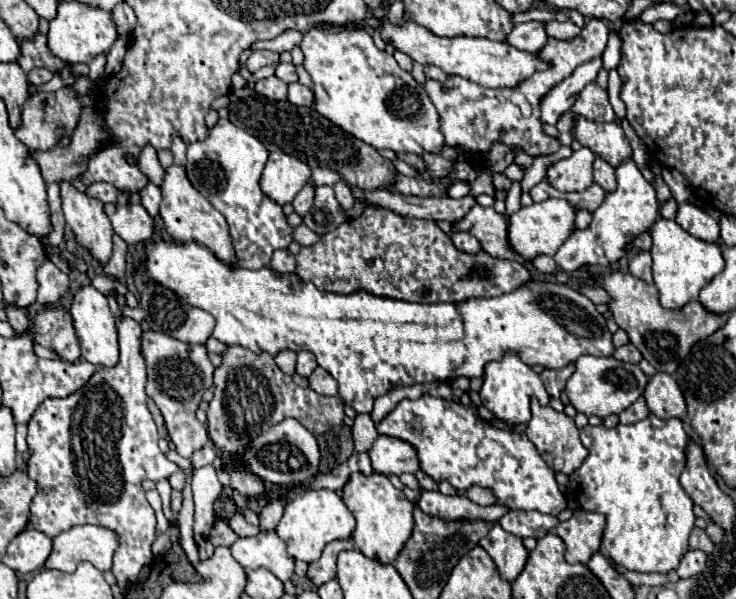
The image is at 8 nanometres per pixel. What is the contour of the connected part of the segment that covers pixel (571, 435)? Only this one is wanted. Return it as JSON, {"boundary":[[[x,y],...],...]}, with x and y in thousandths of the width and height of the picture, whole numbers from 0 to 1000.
{"boundary":[[[727,664],[721,668],[721,688],[724,688],[724,698],[716,708],[713,725],[727,741],[730,755],[738,758],[740,765],[751,765],[751,778],[757,781],[757,788],[765,788],[770,795],[779,791],[789,778],[789,771],[795,768],[795,761],[798,761],[798,751],[795,751],[795,745],[787,735],[787,718],[781,711],[779,698],[768,694],[765,688],[751,684],[749,678],[735,678]]]}

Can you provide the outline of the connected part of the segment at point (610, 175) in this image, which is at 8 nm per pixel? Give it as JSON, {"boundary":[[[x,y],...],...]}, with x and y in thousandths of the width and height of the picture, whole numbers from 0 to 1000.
{"boundary":[[[808,264],[806,294],[808,294],[808,304],[817,314],[822,314],[825,321],[836,317],[836,280],[827,270],[822,270],[819,264]]]}

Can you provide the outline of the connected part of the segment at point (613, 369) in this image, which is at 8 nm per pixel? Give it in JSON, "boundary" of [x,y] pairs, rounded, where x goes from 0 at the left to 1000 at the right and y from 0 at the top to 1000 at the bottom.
{"boundary":[[[789,594],[781,604],[784,618],[770,634],[770,661],[773,671],[781,678],[784,688],[792,688],[798,694],[814,694],[822,698],[827,691],[841,691],[849,681],[855,681],[876,651],[879,628],[871,621],[865,608],[841,604],[830,594],[814,598],[814,594]]]}

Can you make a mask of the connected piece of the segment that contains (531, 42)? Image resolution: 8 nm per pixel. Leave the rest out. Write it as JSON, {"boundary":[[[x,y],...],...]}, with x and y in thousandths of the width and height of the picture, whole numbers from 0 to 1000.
{"boundary":[[[713,37],[713,40],[700,40],[697,50],[689,57],[686,70],[702,83],[711,87],[732,87],[743,67],[740,40],[738,37]]]}

